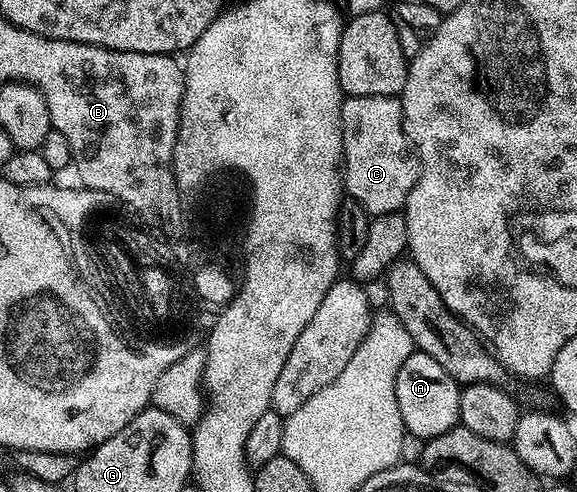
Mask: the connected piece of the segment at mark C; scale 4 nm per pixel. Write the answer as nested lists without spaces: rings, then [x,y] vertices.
[[[360,95],[346,97],[342,103],[342,164],[344,166],[345,196],[356,199],[364,211],[379,217],[385,213],[397,213],[405,210],[408,195],[416,187],[419,163],[404,131],[402,102],[398,97],[384,95]]]

